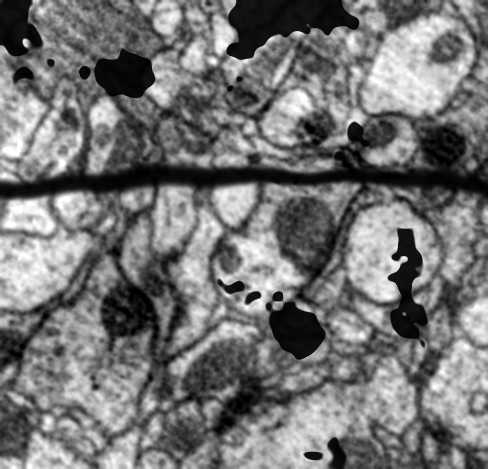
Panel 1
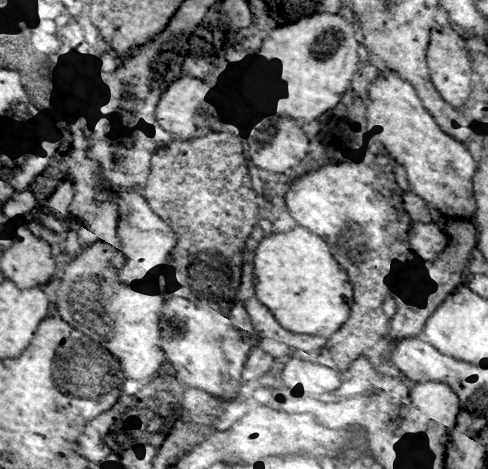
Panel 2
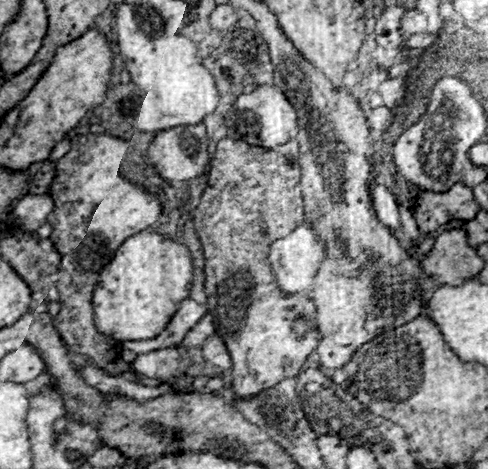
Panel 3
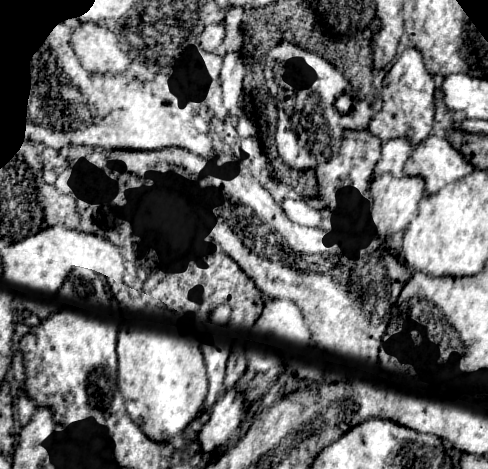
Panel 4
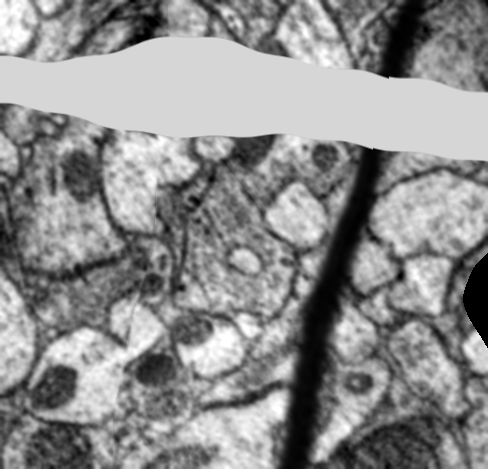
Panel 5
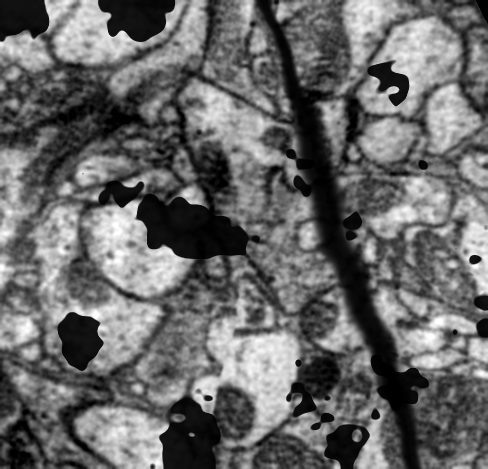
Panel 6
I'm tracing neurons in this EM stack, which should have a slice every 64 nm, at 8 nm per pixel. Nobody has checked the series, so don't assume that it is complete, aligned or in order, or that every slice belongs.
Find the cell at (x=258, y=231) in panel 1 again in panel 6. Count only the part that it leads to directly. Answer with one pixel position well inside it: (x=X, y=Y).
(x=234, y=143)

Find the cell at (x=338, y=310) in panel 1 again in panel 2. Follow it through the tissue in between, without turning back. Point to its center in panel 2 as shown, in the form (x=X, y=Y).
(x=305, y=378)

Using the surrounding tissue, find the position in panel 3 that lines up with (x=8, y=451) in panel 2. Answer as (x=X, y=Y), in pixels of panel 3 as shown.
(x=466, y=451)

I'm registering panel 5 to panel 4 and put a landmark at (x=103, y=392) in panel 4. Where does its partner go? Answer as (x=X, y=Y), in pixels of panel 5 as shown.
(x=85, y=179)

